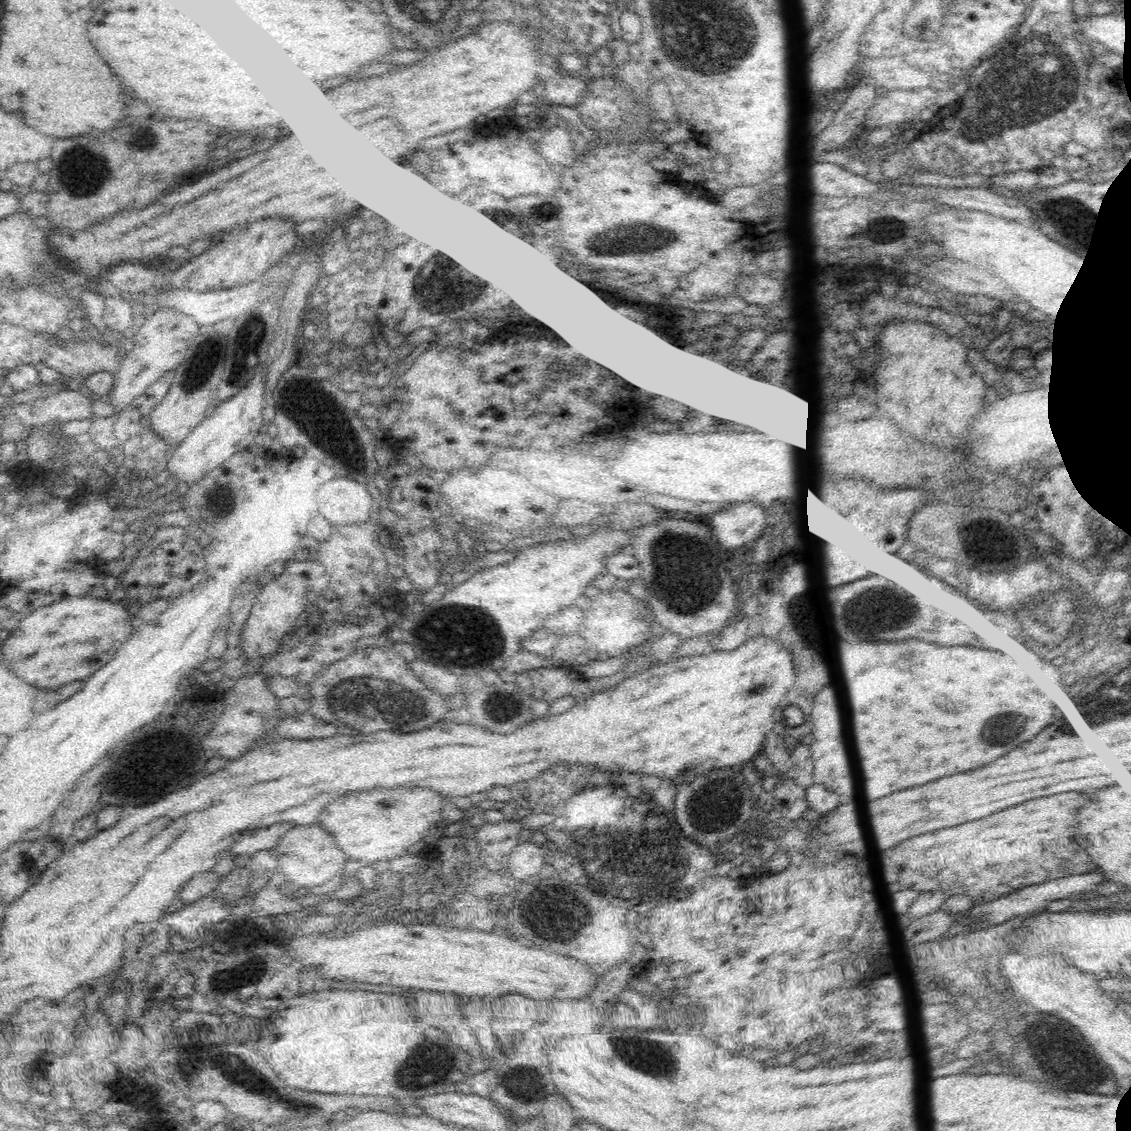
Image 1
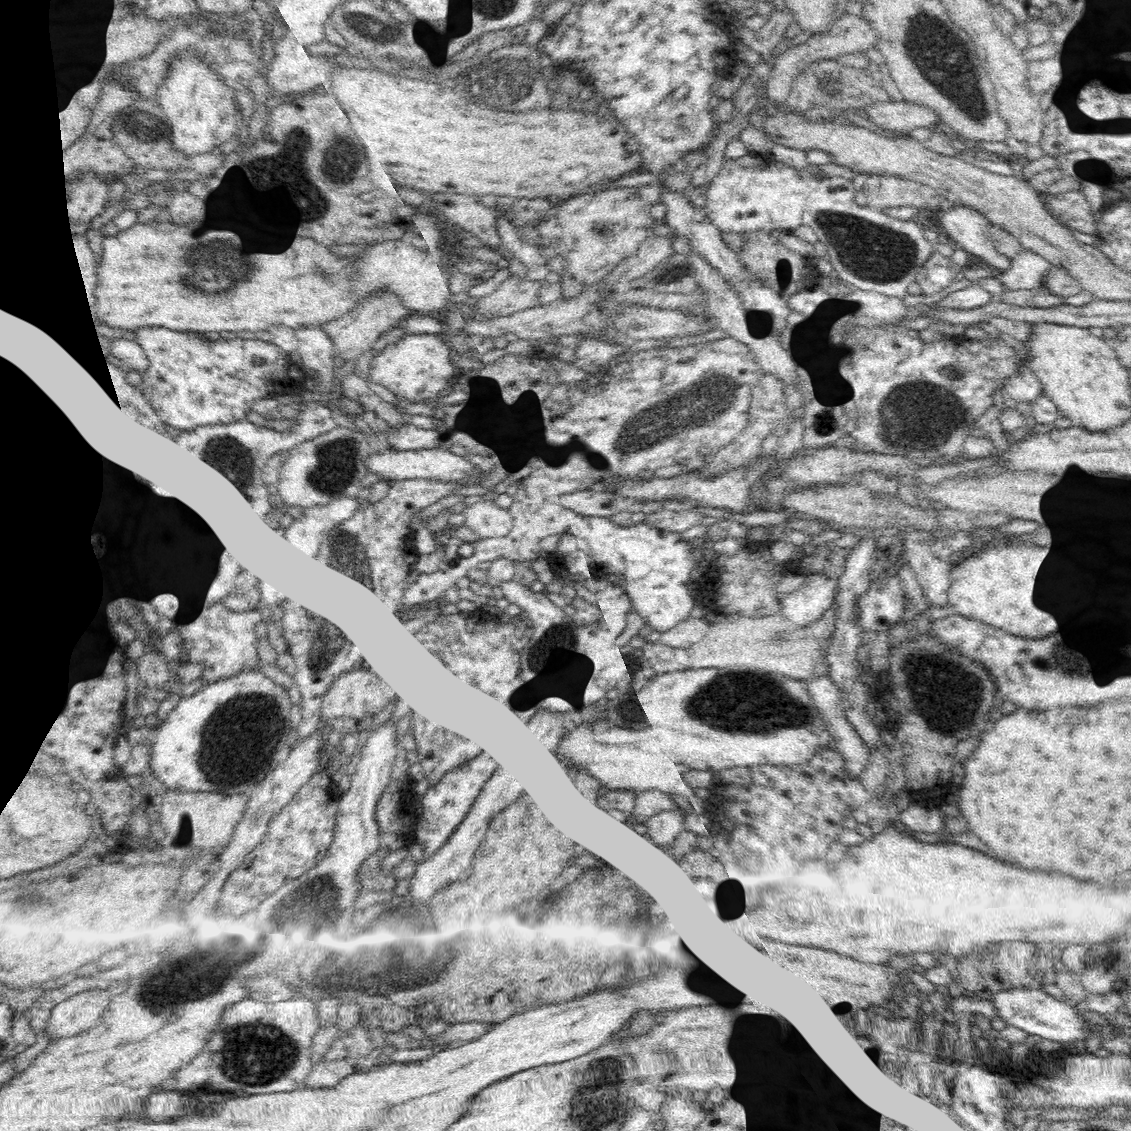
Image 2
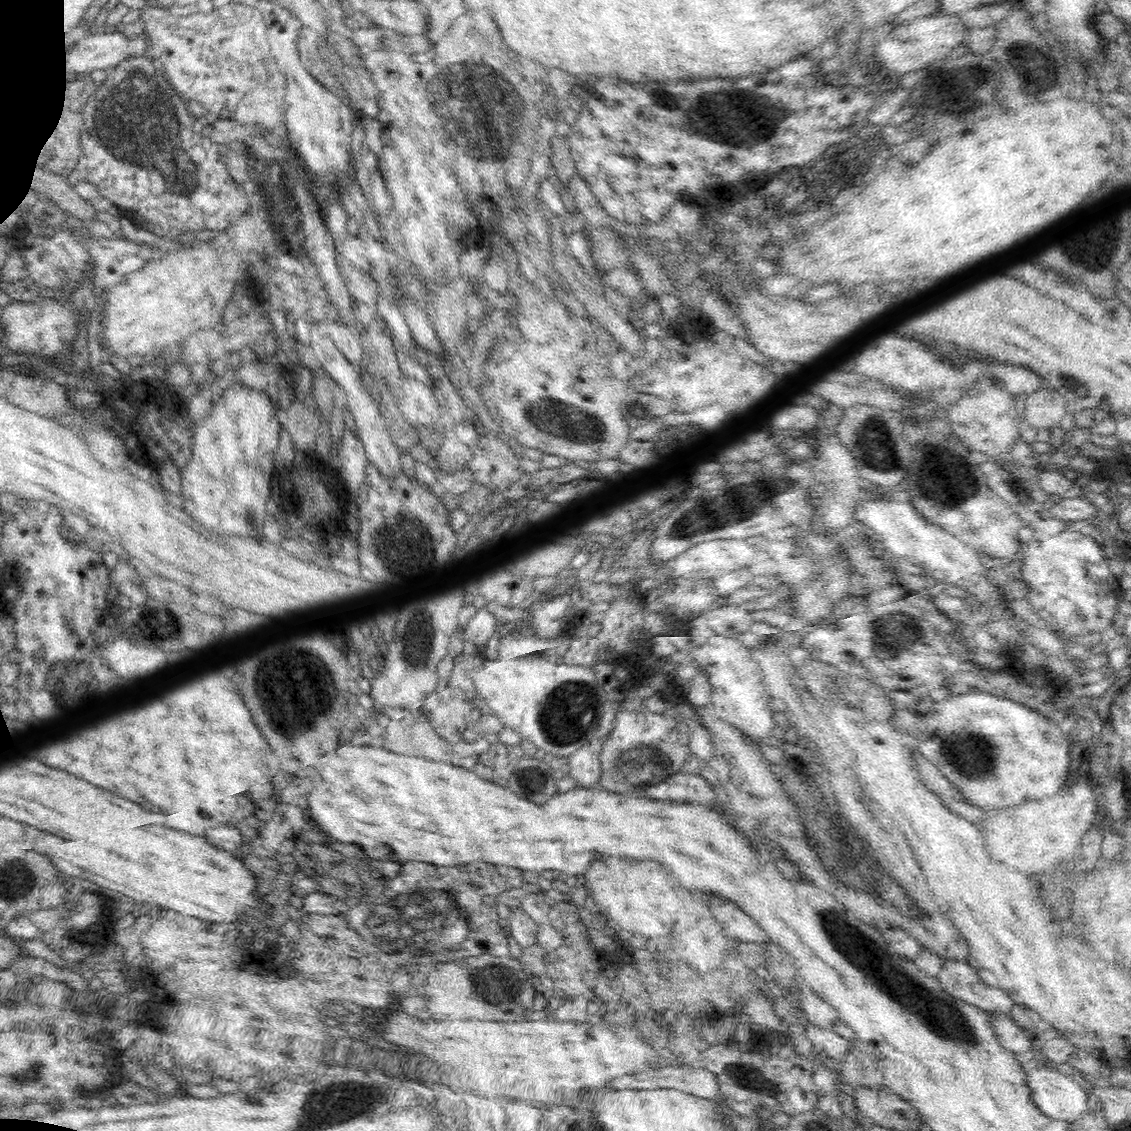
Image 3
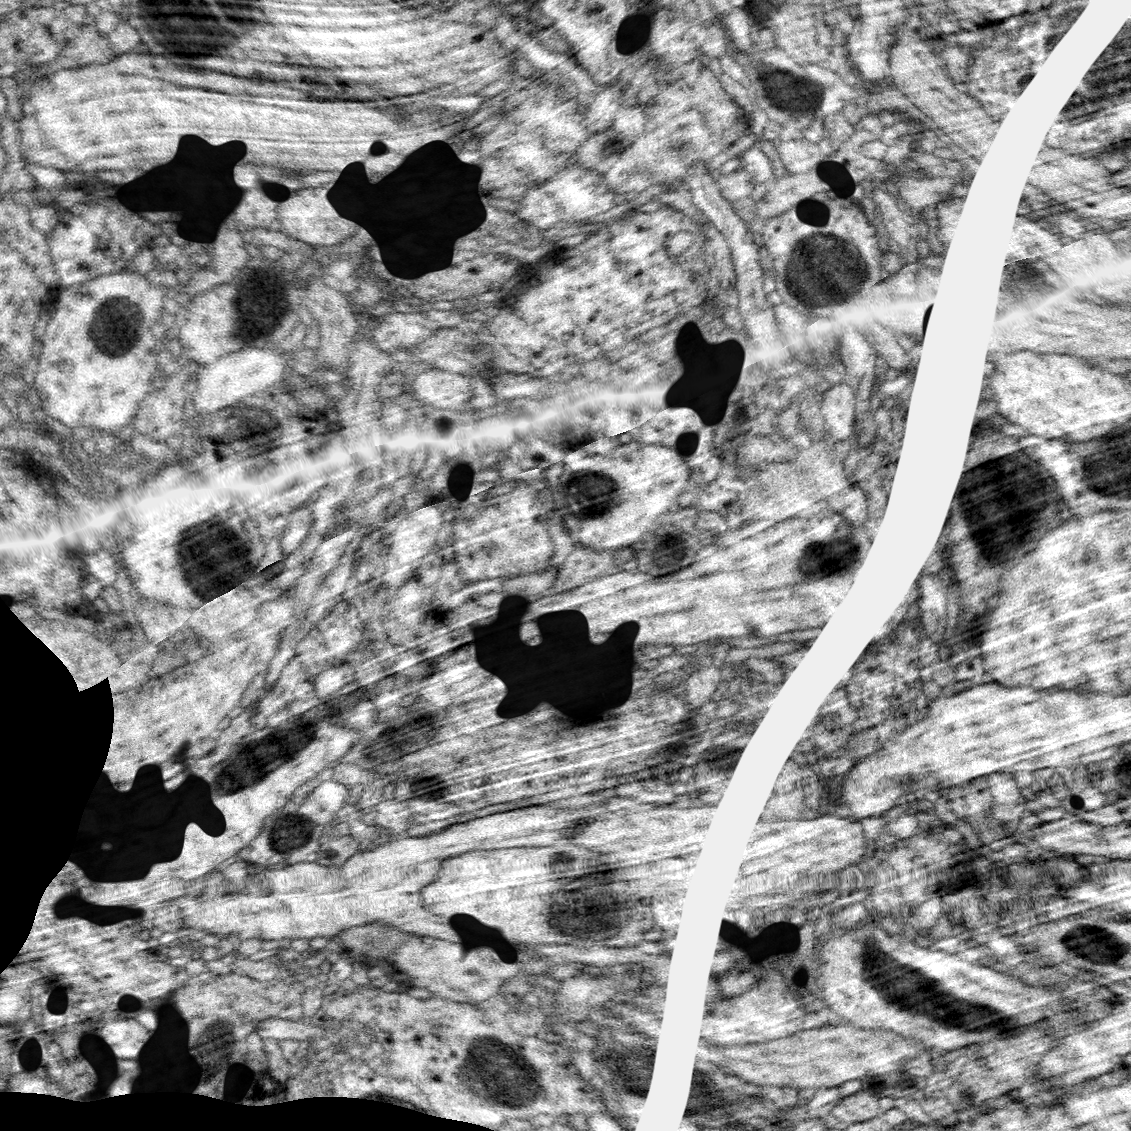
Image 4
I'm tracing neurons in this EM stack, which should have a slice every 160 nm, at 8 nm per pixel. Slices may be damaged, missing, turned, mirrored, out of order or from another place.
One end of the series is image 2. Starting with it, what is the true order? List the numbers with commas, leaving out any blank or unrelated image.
2, 4, 3, 1

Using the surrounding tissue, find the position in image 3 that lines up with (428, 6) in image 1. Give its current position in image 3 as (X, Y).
(784, 214)

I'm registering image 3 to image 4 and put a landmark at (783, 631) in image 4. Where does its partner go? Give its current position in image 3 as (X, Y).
(430, 862)

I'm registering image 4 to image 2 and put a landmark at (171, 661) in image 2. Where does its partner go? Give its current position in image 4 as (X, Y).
(89, 489)

